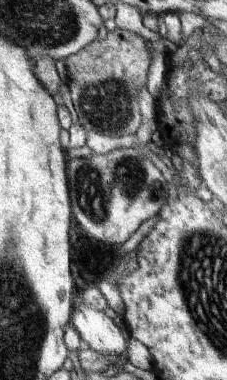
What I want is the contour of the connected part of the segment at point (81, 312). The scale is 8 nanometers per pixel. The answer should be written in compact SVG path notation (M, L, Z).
M79 301L73 306L70 323L93 351L117 357L126 353L128 346L121 333L122 329L103 311L89 307L85 301Z

